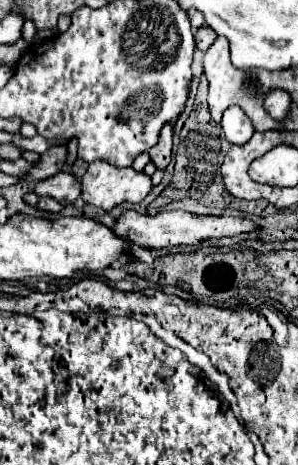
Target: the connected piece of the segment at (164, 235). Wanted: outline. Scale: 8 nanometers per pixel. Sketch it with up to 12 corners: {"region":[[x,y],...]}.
{"region":[[125,211],[119,237],[147,249],[197,245],[259,229],[241,217]]}

